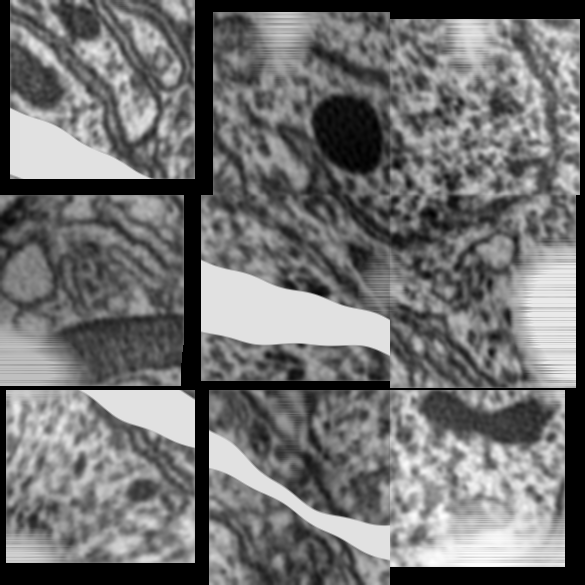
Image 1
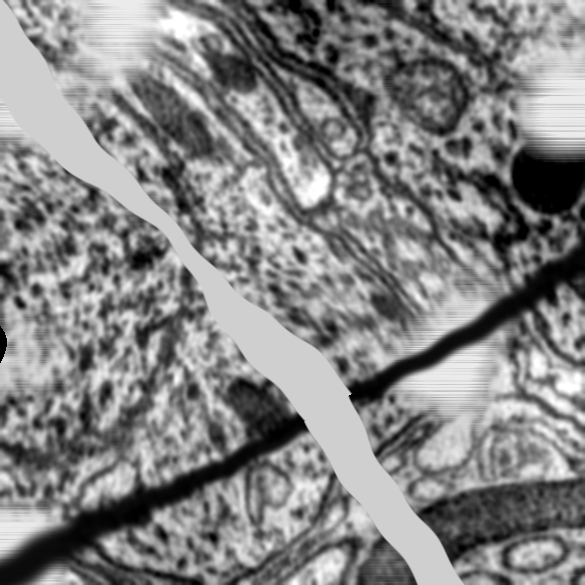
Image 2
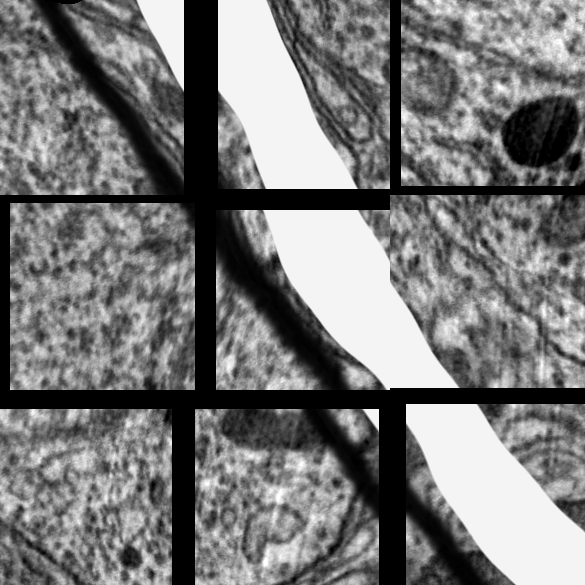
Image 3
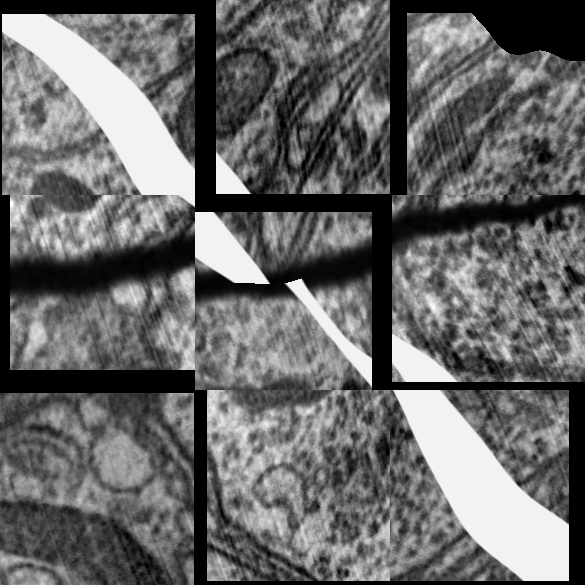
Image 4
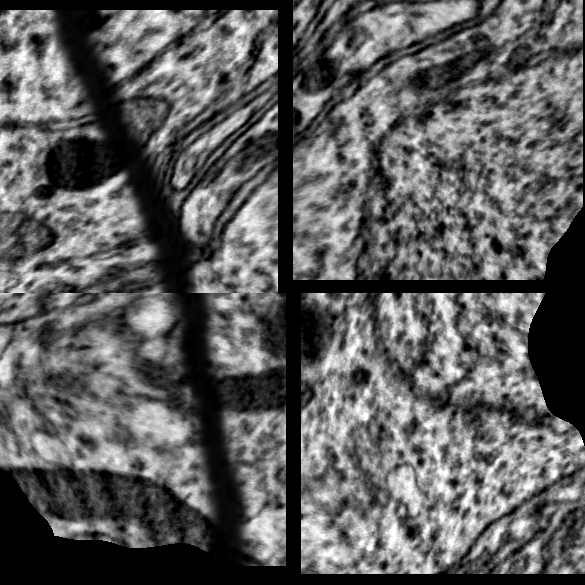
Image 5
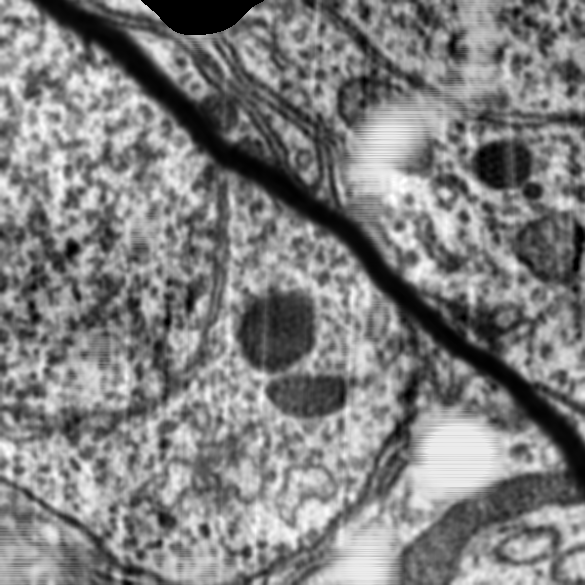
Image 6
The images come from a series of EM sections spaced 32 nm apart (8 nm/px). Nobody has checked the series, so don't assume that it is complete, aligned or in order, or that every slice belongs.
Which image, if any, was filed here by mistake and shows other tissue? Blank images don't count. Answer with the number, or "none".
none

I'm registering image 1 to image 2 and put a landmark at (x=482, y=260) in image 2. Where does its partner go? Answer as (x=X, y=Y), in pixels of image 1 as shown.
(x=283, y=409)

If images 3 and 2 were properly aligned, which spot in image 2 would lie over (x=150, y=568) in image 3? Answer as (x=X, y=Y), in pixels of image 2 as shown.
(x=161, y=527)

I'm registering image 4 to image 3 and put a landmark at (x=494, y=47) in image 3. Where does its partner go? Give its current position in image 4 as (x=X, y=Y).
(x=146, y=82)

